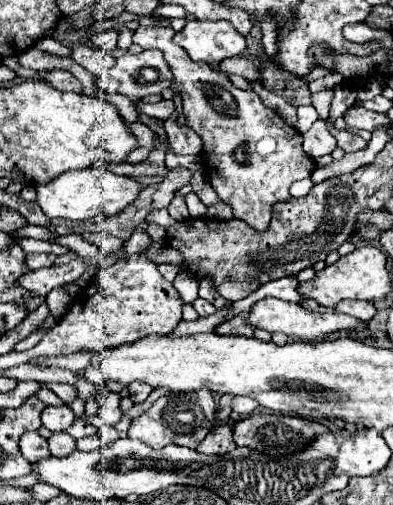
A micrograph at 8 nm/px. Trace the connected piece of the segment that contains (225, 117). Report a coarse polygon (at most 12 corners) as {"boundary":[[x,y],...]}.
{"boundary":[[172,42],[164,52],[208,180],[234,218],[266,230],[314,172],[302,134]]}

